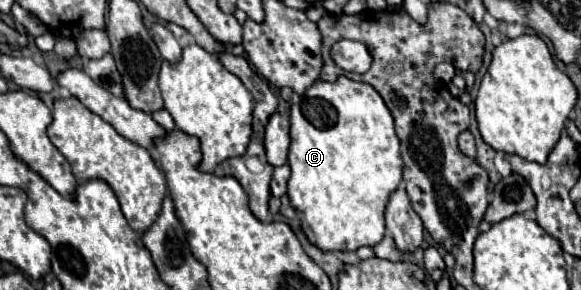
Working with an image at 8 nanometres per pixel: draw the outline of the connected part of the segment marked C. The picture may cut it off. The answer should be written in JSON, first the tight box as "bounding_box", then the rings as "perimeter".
{"bounding_box":[287,77,403,251],"perimeter":[[[339,77],[335,83],[327,83],[327,81],[315,81],[309,91],[305,91],[301,95],[299,101],[293,101],[291,105],[291,113],[289,113],[289,119],[291,119],[291,147],[289,147],[289,167],[291,167],[291,177],[289,177],[289,189],[287,189],[287,195],[289,195],[289,203],[291,207],[299,213],[301,217],[301,229],[303,233],[307,235],[307,239],[317,245],[319,249],[323,251],[355,251],[363,245],[369,245],[369,247],[375,247],[383,235],[385,235],[385,205],[389,201],[389,195],[399,187],[401,183],[401,167],[403,167],[403,161],[401,161],[401,155],[399,155],[399,137],[395,133],[395,127],[393,127],[393,117],[387,109],[387,105],[383,103],[381,95],[369,85],[369,83],[359,83],[359,81],[351,81],[347,77]]]}

